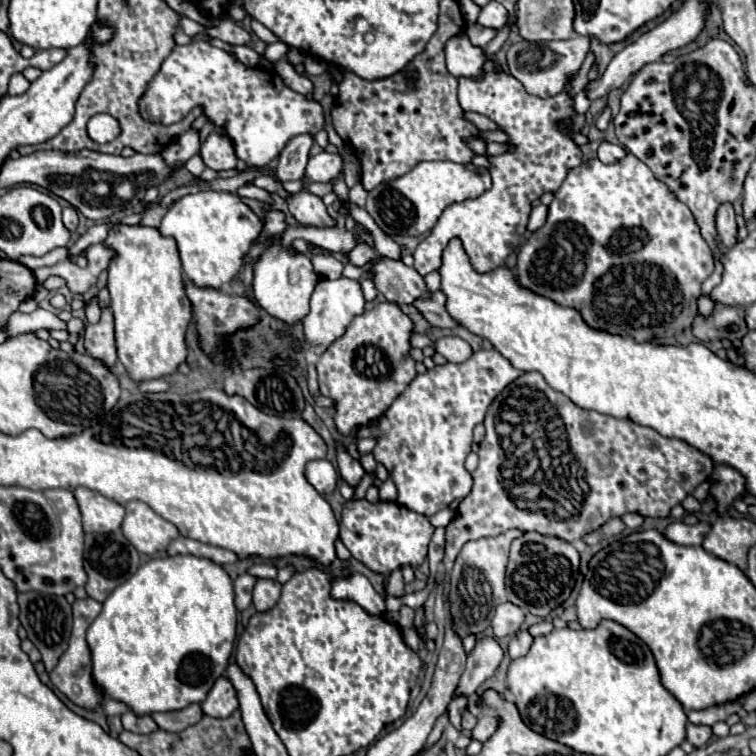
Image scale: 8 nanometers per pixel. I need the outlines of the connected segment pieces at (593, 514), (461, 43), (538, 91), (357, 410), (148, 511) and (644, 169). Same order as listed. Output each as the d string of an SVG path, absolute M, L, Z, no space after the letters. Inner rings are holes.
M523 373L513 383L509 383L509 387L505 387L491 403L485 417L485 427L487 435L481 441L477 453L479 467L471 473L471 493L461 499L455 509L457 515L445 527L445 581L457 553L469 539L495 537L499 533L505 533L507 529L519 529L539 531L543 535L555 535L573 542L598 529L611 517L621 517L625 513L639 513L643 517L667 517L671 507L679 505L687 495L691 495L693 489L701 481L705 481L715 467L711 457L681 439L667 439L651 427L641 427L629 419L615 419L597 411L585 411L577 407L565 395L553 391L545 383L541 373ZM503 415L505 427L501 427L499 443L499 433L495 427L501 423ZM559 447L567 447L577 463L561 463Z
M465 31L461 35L451 37L445 43L445 61L447 61L447 71L455 77L481 77L485 55L479 47L473 47L469 43L469 37Z
M575 35L565 41L519 41L513 43L507 51L509 61L509 73L521 81L525 91L535 97L553 97L559 91L563 91L567 79L571 75L577 75L587 51L589 51L591 39L585 35Z
M377 303L373 309L357 315L345 329L345 335L319 355L315 365L319 389L335 401L333 419L341 435L347 437L357 425L377 419L417 375L415 361L409 357L411 329L411 319L395 303Z
M141 501L127 503L125 511L127 515L121 523L121 531L139 553L165 553L169 543L179 537L179 531L173 523L153 513L153 509Z
M627 153L625 159L613 165L591 159L569 171L549 205L547 223L519 249L515 275L523 287L549 297L563 307L581 311L583 319L593 329L629 335L637 341L661 343L691 327L697 315L701 283L713 273L713 267L711 251L701 237L689 207L677 201L665 183L653 177L645 163Z

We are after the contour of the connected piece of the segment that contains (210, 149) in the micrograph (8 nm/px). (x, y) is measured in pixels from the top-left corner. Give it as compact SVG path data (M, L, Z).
M215 127L201 145L201 159L207 167L215 171L235 169L237 155L233 151L233 141L225 135L221 127Z

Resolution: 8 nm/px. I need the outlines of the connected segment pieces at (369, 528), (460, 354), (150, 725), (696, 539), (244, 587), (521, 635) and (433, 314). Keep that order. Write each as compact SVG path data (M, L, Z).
M361 499L361 501L347 501L343 507L341 527L341 541L351 551L351 555L363 561L371 571L389 575L393 569L403 565L417 567L427 557L427 545L433 535L433 525L425 515L419 515L399 503L385 503L379 501L377 505Z
M453 335L437 339L435 341L435 351L441 353L451 363L463 363L473 353L467 341L463 341L461 337L453 337Z
M127 711L127 713L121 715L121 719L123 719L123 727L125 727L127 731L131 731L131 733L153 733L153 731L159 729L157 723L155 723L149 715L137 717L135 713Z
M675 521L667 527L665 537L677 545L701 545L705 535L711 531L711 525L699 521L695 525L685 525L683 521Z
M243 573L239 575L235 581L233 581L233 591L235 591L235 607L239 611L247 609L251 605L251 593L253 593L253 585L255 585L257 577L251 577L249 573Z
M525 629L517 631L517 635L509 643L509 655L511 655L511 659L523 657L529 651L531 643L533 643L533 637L529 635L529 631L525 631Z
M441 291L431 293L425 299L417 299L417 303L413 303L413 307L433 325L433 327L443 327L443 329L455 329L459 327L451 315L445 309L445 295Z

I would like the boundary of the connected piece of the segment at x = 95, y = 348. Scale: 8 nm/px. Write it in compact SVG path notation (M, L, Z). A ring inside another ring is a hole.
M103 309L101 321L97 325L85 327L85 347L89 355L101 359L107 367L115 365L115 331L113 331L113 315L109 309Z

